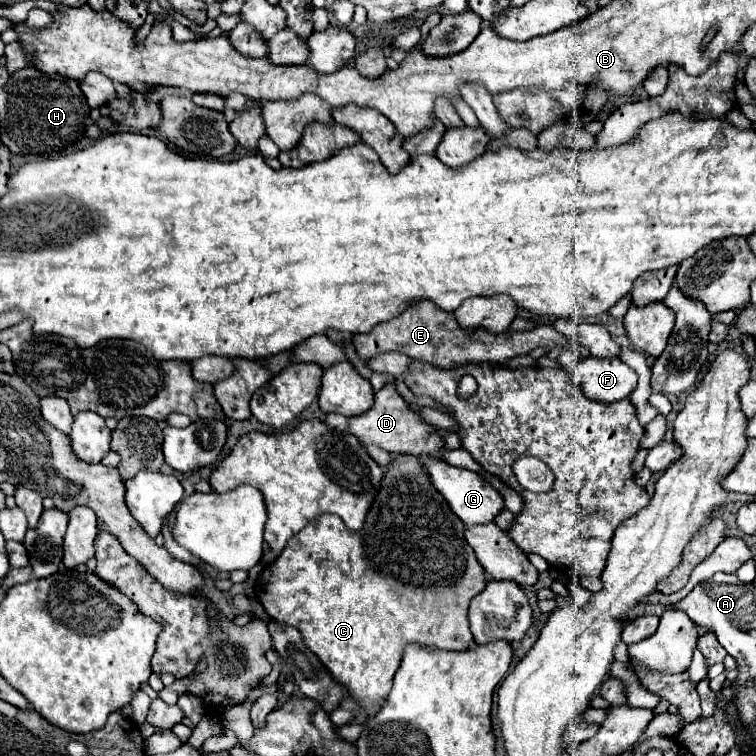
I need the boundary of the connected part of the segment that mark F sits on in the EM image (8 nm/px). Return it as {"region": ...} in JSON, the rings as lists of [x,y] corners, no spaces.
{"region":[[[578,358],[564,370],[584,390],[586,398],[606,404],[628,398],[638,380],[636,372],[620,358]]]}

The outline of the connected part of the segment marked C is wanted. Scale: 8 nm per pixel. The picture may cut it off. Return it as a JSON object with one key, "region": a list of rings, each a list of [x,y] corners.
{"region":[[[398,454],[398,456],[392,456],[392,462],[386,466],[384,478],[380,482],[380,490],[376,492],[376,498],[374,498],[374,502],[368,510],[366,522],[360,530],[356,530],[356,532],[348,530],[344,520],[336,514],[322,514],[322,516],[310,520],[304,526],[304,530],[300,530],[300,534],[290,538],[290,542],[286,544],[282,554],[262,570],[254,592],[256,592],[258,602],[264,606],[266,614],[270,616],[270,620],[284,622],[286,626],[298,628],[300,634],[302,634],[304,644],[322,658],[322,664],[334,674],[334,680],[344,684],[350,690],[350,694],[358,700],[358,704],[370,714],[370,710],[378,708],[386,700],[386,696],[390,694],[392,678],[394,678],[394,674],[400,666],[402,650],[404,650],[406,644],[416,642],[420,646],[432,646],[432,648],[440,648],[440,650],[442,648],[444,650],[466,650],[474,644],[474,638],[470,634],[470,624],[468,624],[468,604],[476,594],[480,594],[484,590],[486,572],[478,564],[478,560],[474,556],[474,550],[468,546],[468,542],[464,538],[464,530],[466,530],[464,522],[460,522],[460,518],[450,510],[450,506],[442,498],[442,494],[432,486],[428,474],[422,468],[420,458],[418,456],[408,456],[408,454]]]}

